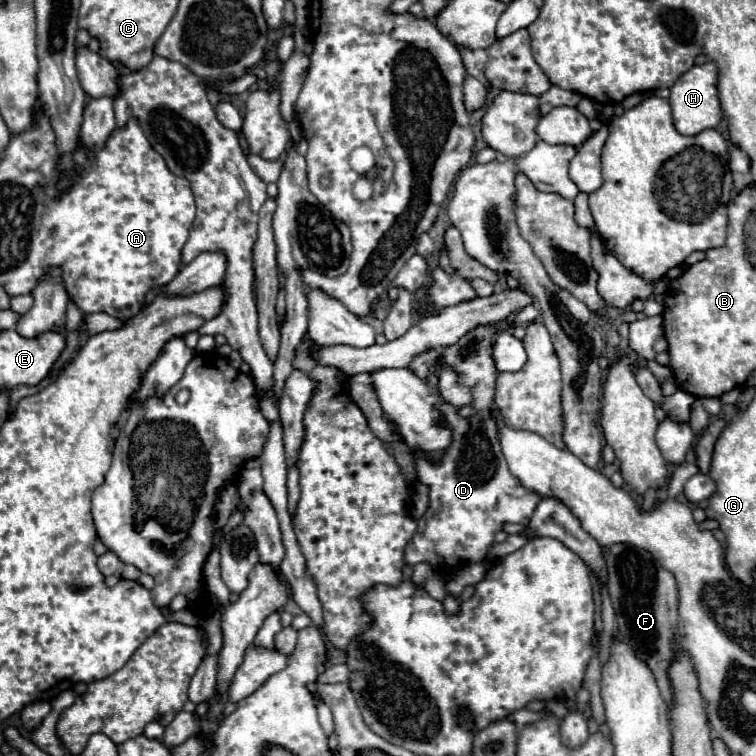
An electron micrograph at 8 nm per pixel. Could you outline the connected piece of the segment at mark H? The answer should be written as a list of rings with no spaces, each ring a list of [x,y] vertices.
[[[705,62],[701,66],[693,66],[687,70],[671,88],[669,104],[673,110],[673,122],[679,134],[693,136],[701,130],[715,128],[723,116],[719,96],[717,96],[717,66],[713,62]]]

